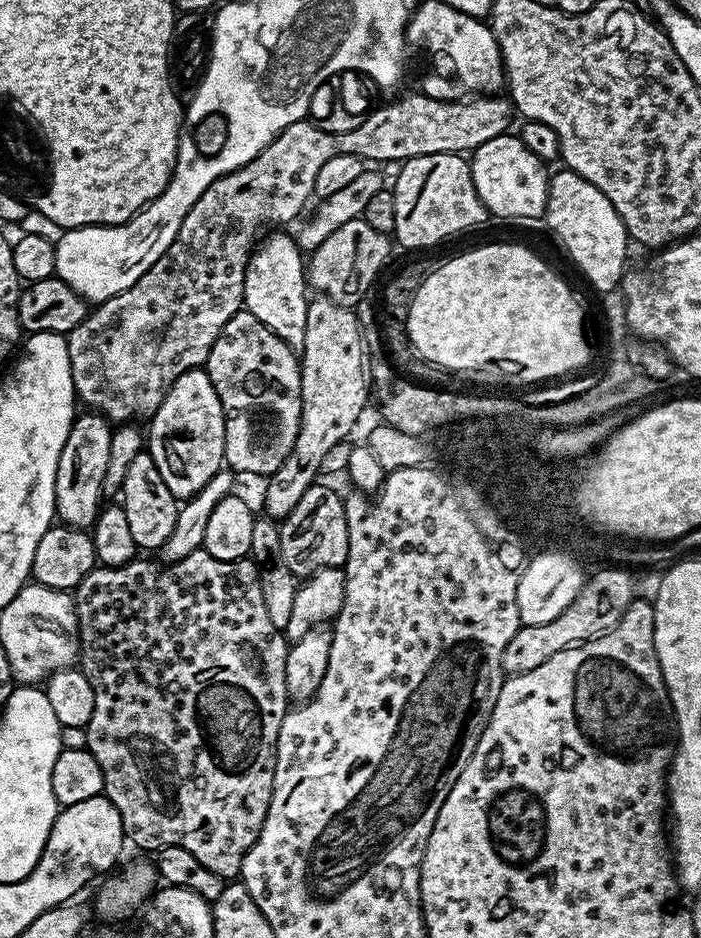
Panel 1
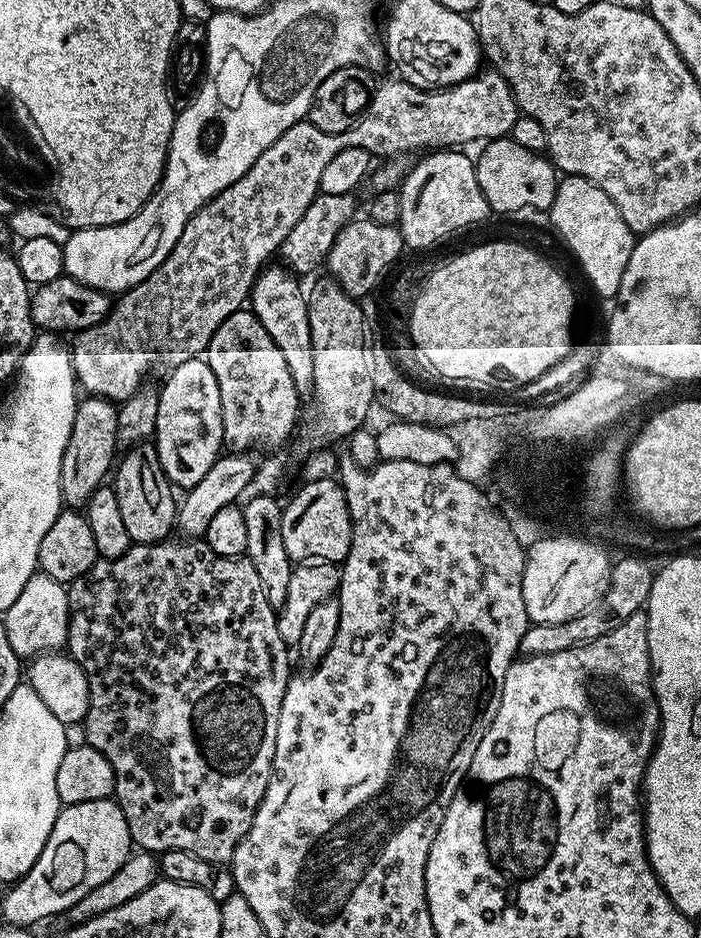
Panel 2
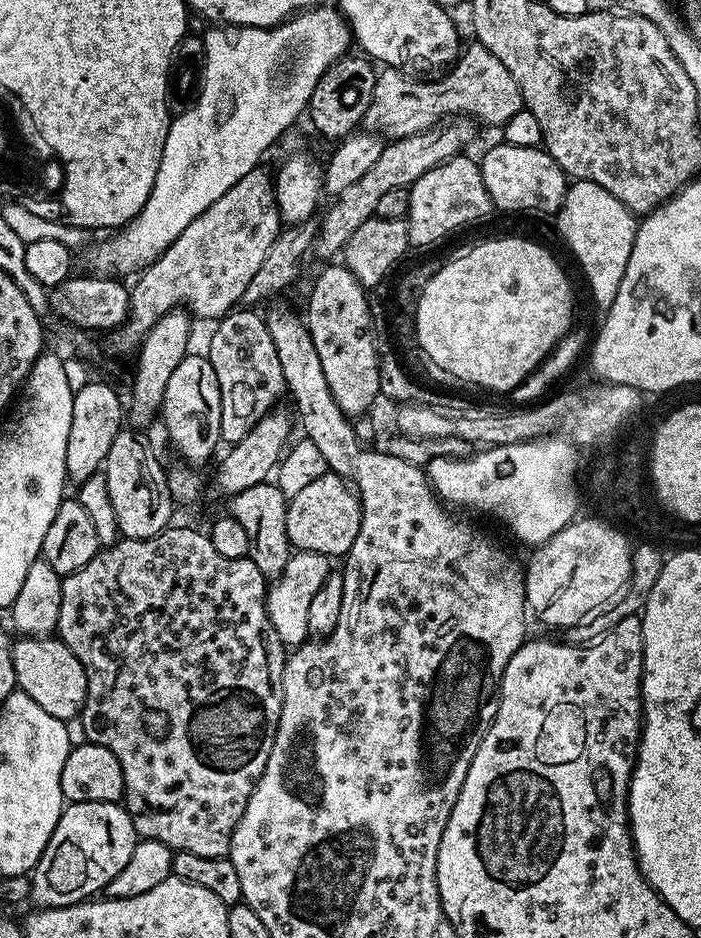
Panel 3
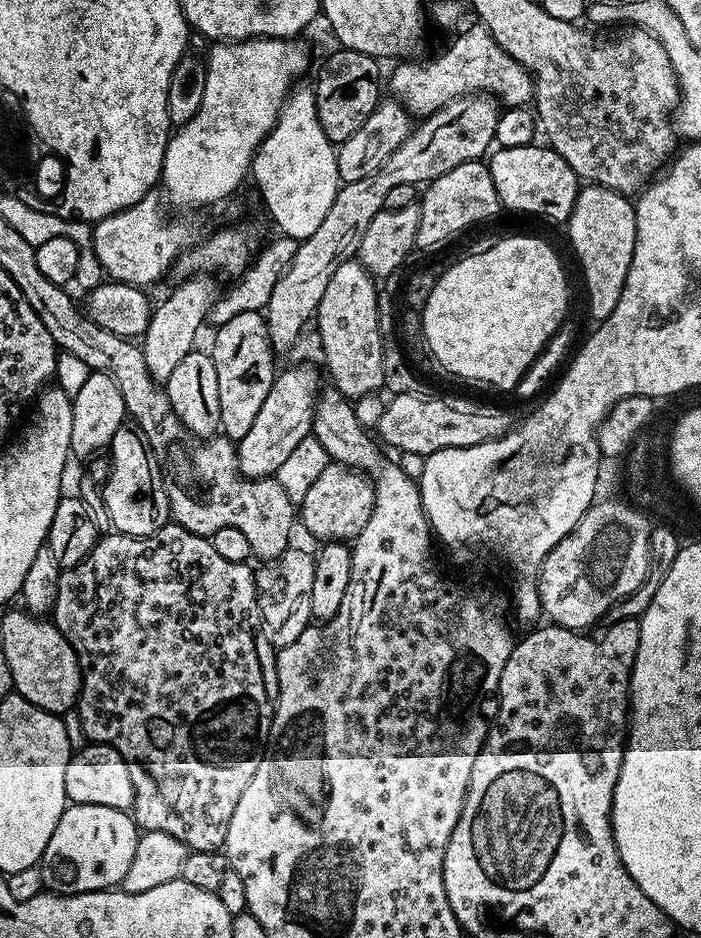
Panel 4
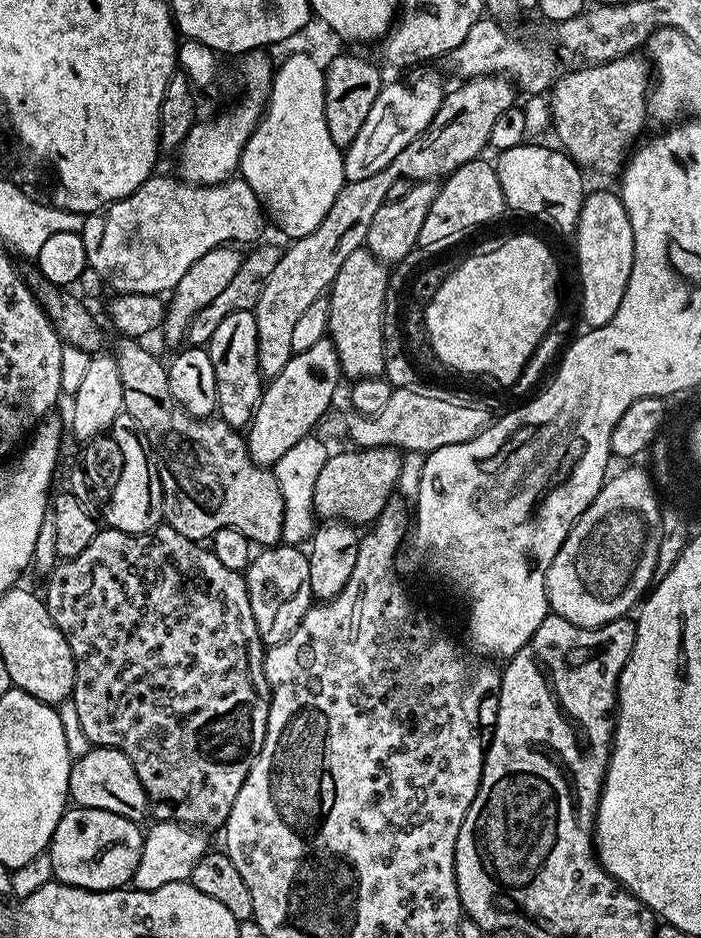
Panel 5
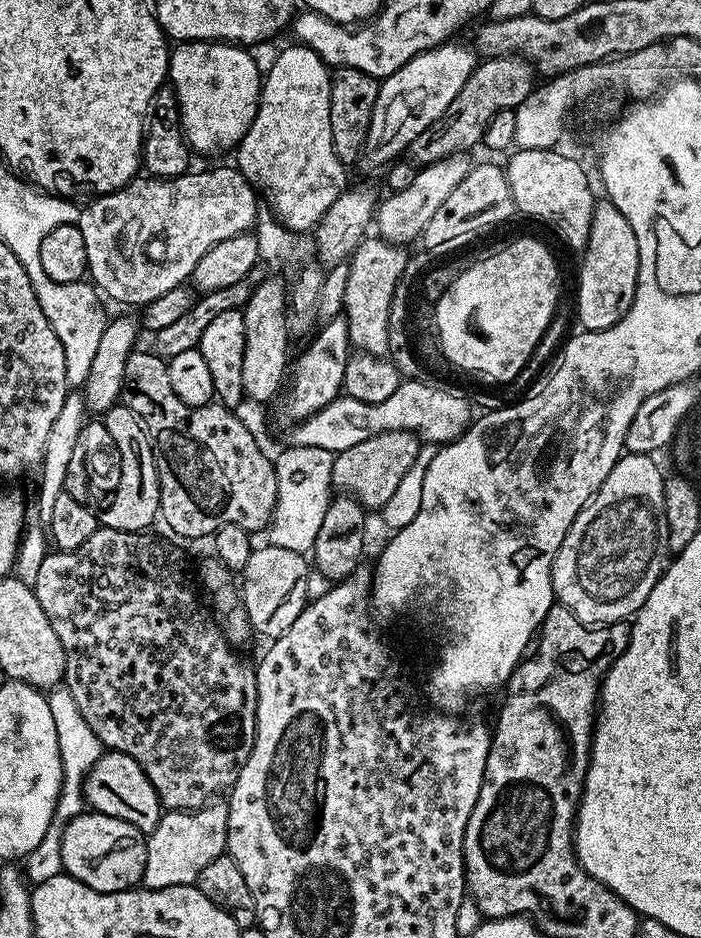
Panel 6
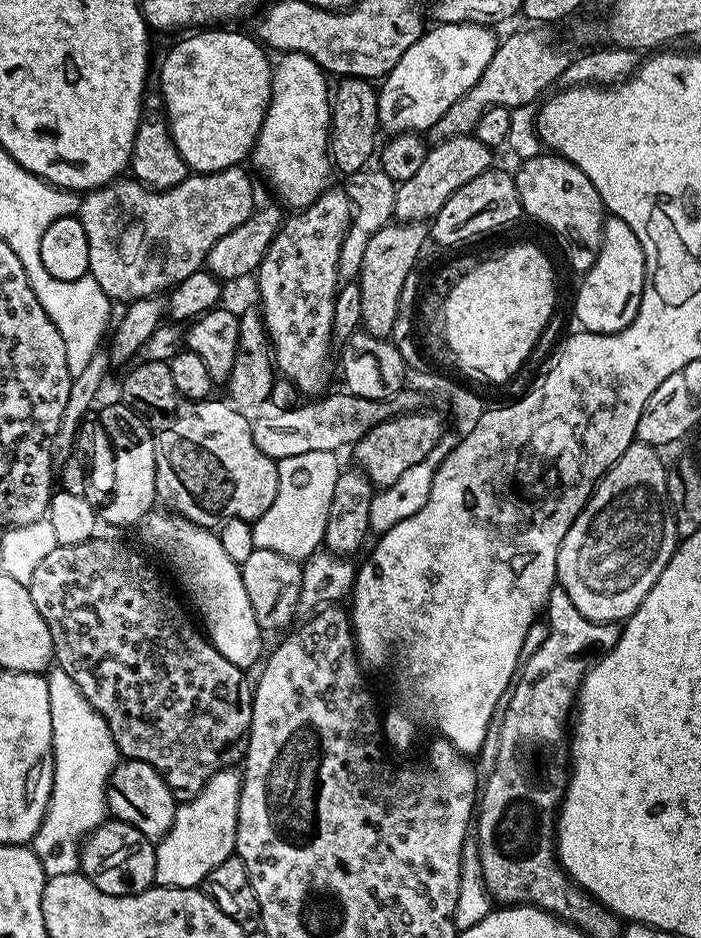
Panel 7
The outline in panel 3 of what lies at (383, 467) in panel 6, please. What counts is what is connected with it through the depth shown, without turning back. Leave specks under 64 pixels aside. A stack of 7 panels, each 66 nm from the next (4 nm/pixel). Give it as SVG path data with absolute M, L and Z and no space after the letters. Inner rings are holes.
M325 471L298 494L290 497L286 510L286 534L293 549L317 552L329 558L347 557L360 525L360 497L343 476Z

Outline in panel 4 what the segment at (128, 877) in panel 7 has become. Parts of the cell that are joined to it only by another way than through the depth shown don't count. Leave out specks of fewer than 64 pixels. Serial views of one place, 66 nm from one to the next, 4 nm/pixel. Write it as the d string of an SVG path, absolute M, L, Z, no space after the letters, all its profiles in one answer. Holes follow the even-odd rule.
M69 803L62 818L58 818L58 826L54 826L54 834L50 834L39 879L47 891L59 892L61 896L115 889L123 881L126 870L130 870L130 862L134 862L137 839L138 825L127 811L114 810L110 806Z

